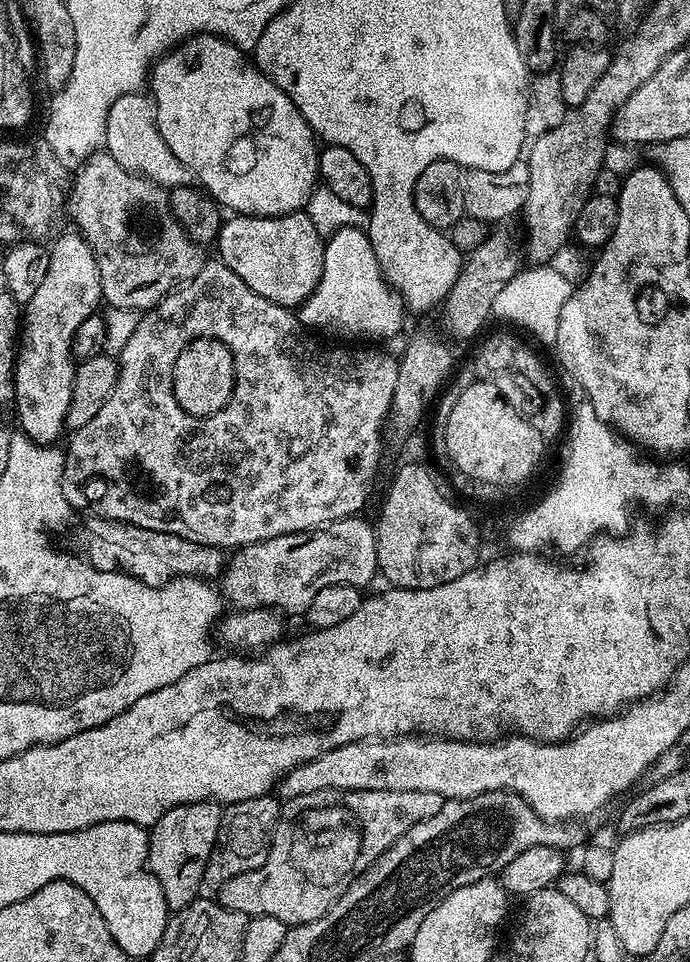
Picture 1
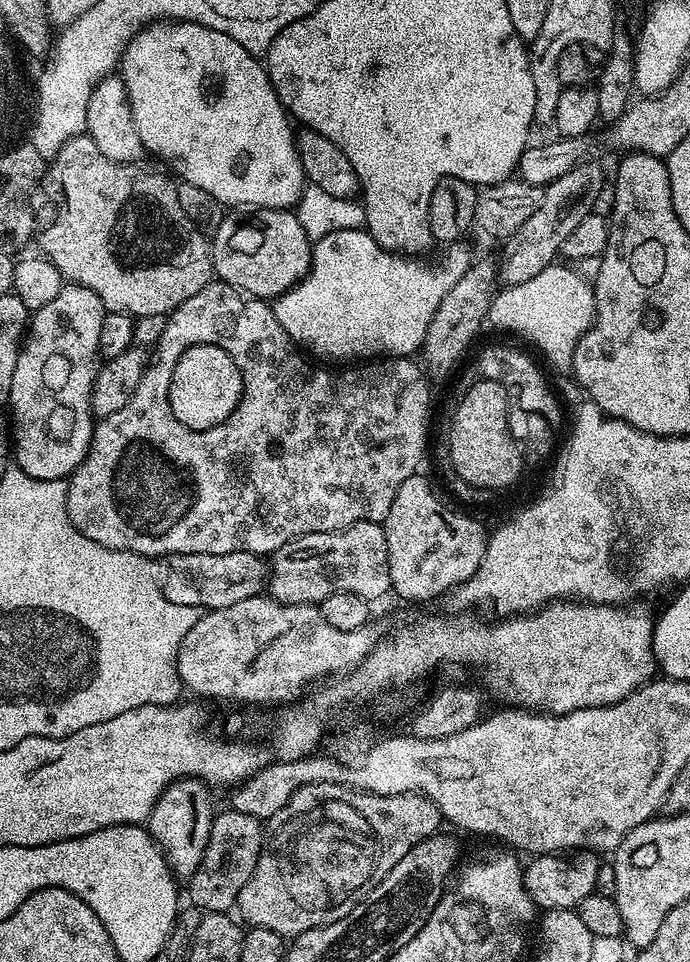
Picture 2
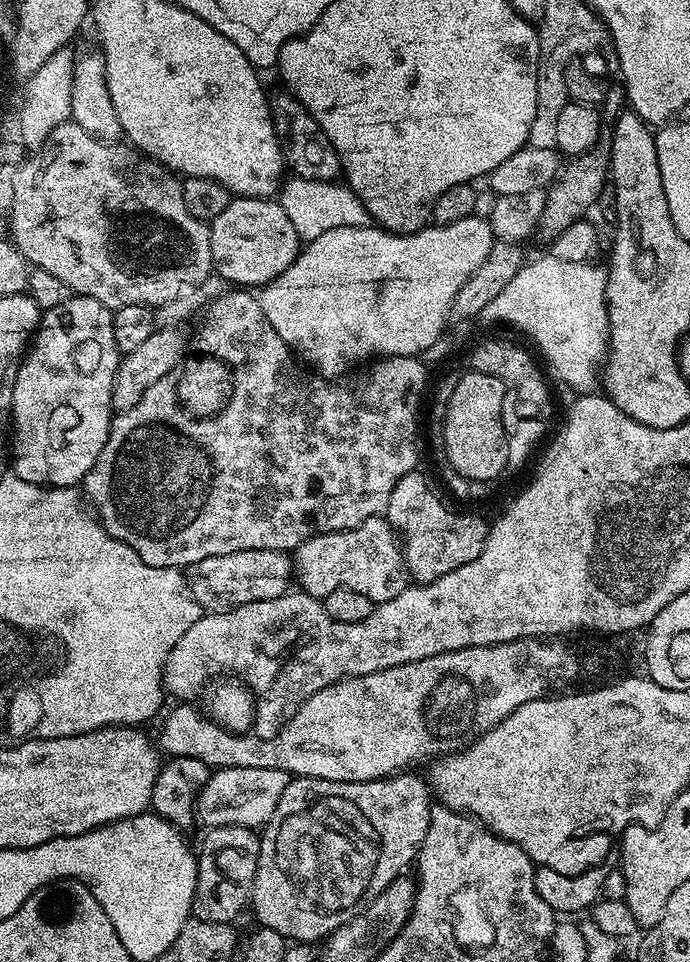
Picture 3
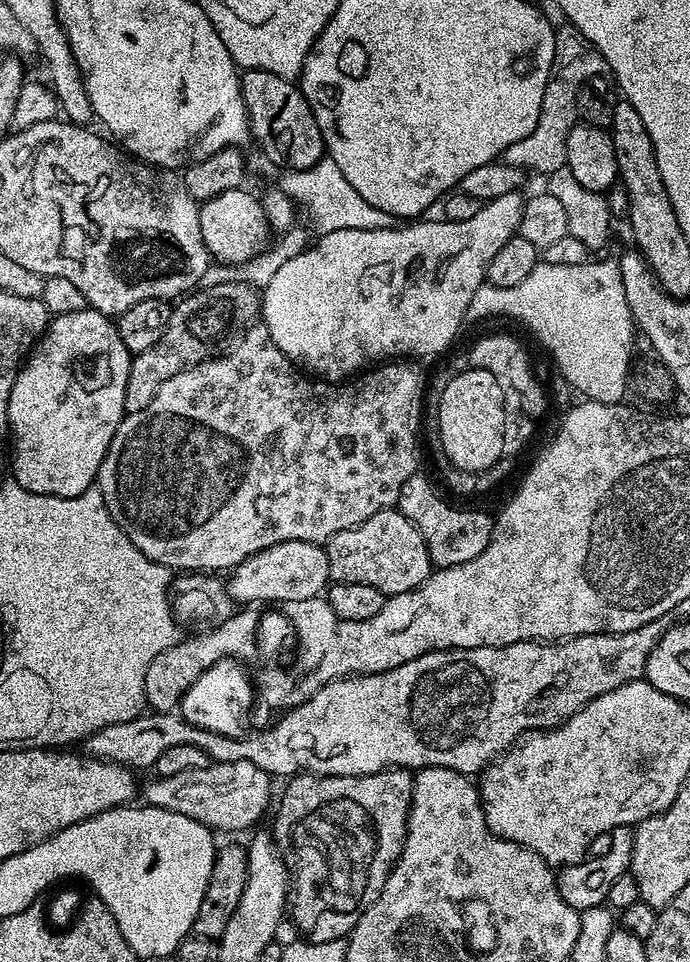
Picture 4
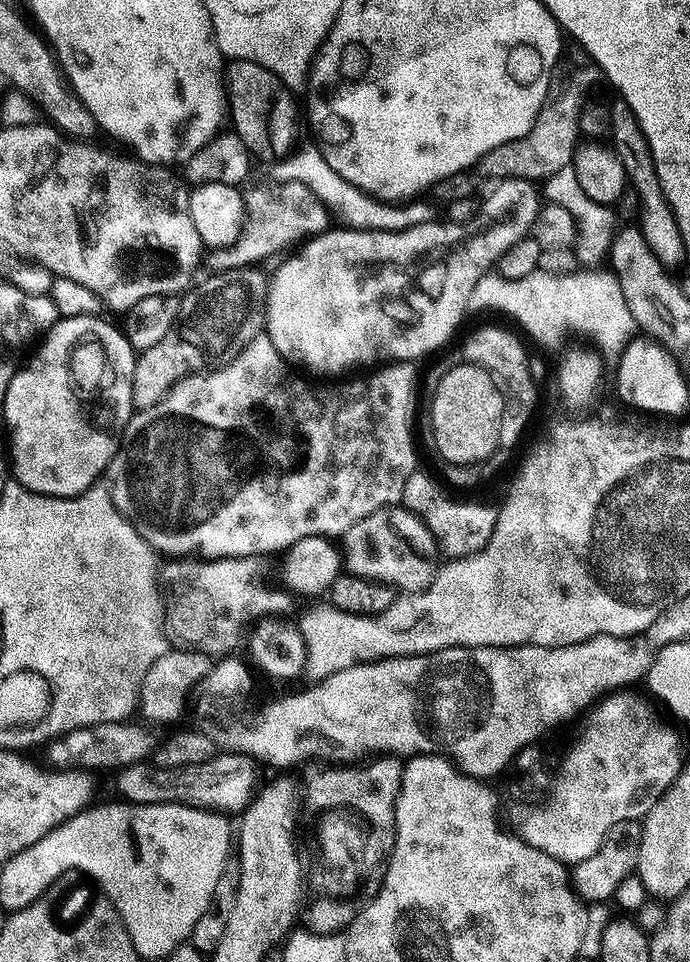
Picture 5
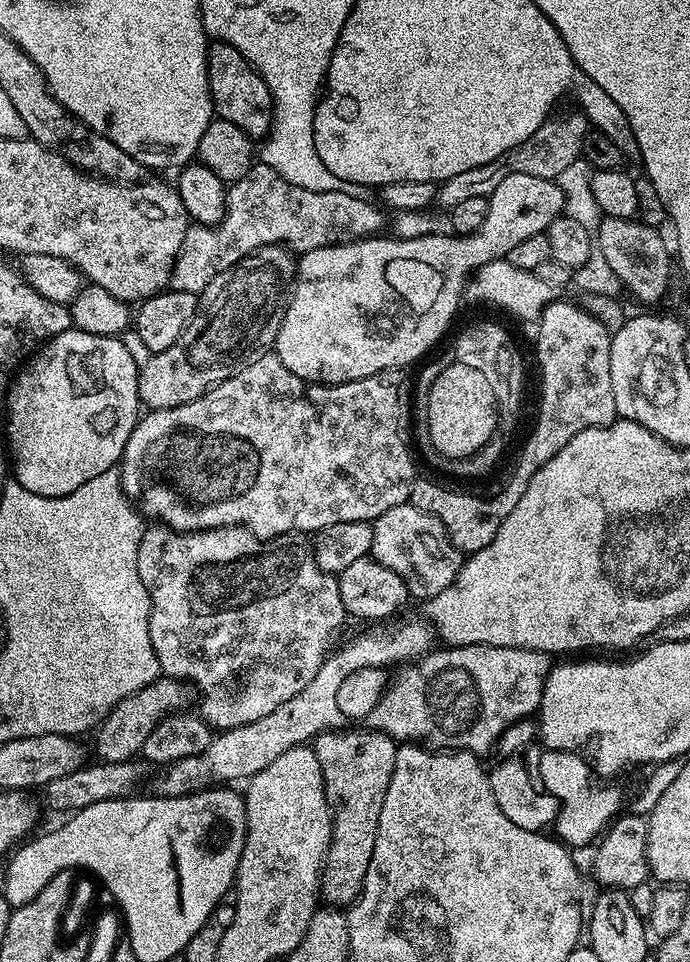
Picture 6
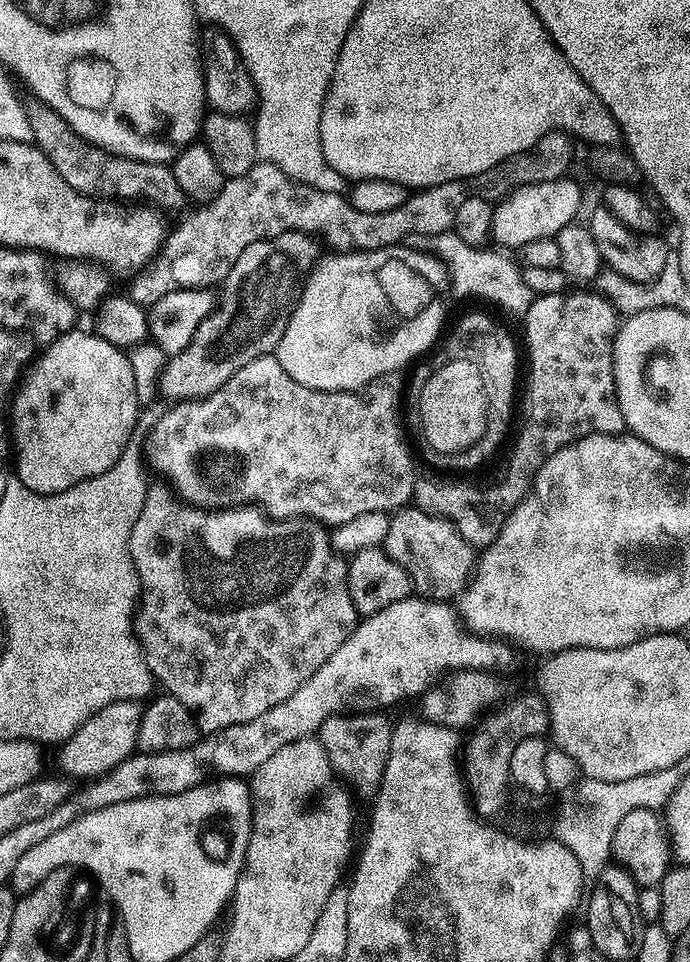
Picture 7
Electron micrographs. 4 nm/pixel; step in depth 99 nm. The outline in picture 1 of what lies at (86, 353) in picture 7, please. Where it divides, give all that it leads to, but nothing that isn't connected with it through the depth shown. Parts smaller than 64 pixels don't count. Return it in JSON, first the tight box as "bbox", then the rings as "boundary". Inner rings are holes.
{"bbox":[14,232,102,446],"boundary":[[[72,232],[66,236],[58,236],[50,244],[50,270],[46,270],[46,279],[39,287],[38,294],[22,312],[22,347],[17,351],[14,369],[14,416],[18,421],[19,431],[36,446],[55,445],[52,443],[59,438],[60,431],[65,431],[72,383],[76,381],[77,370],[72,354],[72,341],[76,338],[78,326],[85,324],[99,309],[96,307],[102,304],[100,271],[88,244],[83,237]]]}

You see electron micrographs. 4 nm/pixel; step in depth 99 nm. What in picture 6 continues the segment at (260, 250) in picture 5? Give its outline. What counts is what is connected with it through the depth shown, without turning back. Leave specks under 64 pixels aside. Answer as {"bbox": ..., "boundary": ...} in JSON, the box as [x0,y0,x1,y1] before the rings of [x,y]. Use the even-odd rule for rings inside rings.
{"bbox":[170,162,385,294],"boundary":[[[262,162],[253,163],[249,172],[235,180],[227,189],[227,194],[224,203],[224,219],[213,225],[193,223],[189,227],[180,257],[176,260],[172,271],[170,284],[175,291],[199,294],[218,274],[235,268],[237,264],[247,260],[252,253],[259,252],[261,248],[268,248],[271,244],[287,246],[293,253],[303,254],[310,250],[325,248],[327,244],[362,240],[365,237],[375,237],[385,231],[383,214],[374,205],[368,204],[367,199],[350,198],[350,194],[341,192],[319,192],[294,186]]]}

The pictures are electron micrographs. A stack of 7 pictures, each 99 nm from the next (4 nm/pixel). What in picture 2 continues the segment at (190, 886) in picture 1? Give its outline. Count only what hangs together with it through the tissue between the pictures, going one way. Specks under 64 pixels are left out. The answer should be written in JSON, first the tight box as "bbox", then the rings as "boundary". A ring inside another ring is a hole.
{"bbox":[147,778,214,878],"boundary":[[[195,778],[175,780],[164,789],[164,793],[158,798],[154,810],[147,818],[148,833],[156,841],[164,856],[164,861],[168,863],[168,868],[177,878],[187,878],[194,875],[206,854],[206,842],[210,842],[210,826],[214,815],[214,807],[212,808],[212,800],[208,797],[208,792],[210,792],[209,785],[202,780]]]}

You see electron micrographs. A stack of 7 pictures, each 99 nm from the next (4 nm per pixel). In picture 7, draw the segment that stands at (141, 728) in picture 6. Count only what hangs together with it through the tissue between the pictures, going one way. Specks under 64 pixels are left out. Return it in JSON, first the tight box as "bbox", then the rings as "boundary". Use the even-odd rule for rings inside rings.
{"bbox":[59,700,141,782],"boundary":[[[119,700],[94,714],[69,738],[59,745],[60,768],[65,777],[76,782],[87,782],[97,776],[105,776],[114,766],[118,766],[128,756],[137,751],[138,726],[141,705],[135,700]]]}

